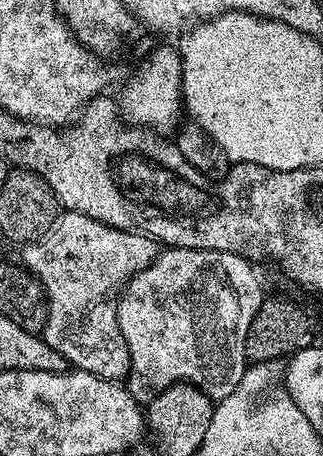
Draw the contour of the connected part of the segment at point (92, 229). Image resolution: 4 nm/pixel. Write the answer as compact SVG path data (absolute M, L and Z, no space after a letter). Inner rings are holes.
M64 210L57 215L52 224L52 231L35 244L23 245L22 252L23 267L33 276L37 276L45 294L48 295L48 321L42 333L44 341L54 346L58 354L67 358L73 369L89 372L103 380L123 381L132 367L130 350L126 346L126 338L122 336L116 317L116 299L128 281L156 261L157 241L142 232L111 228L86 214Z

